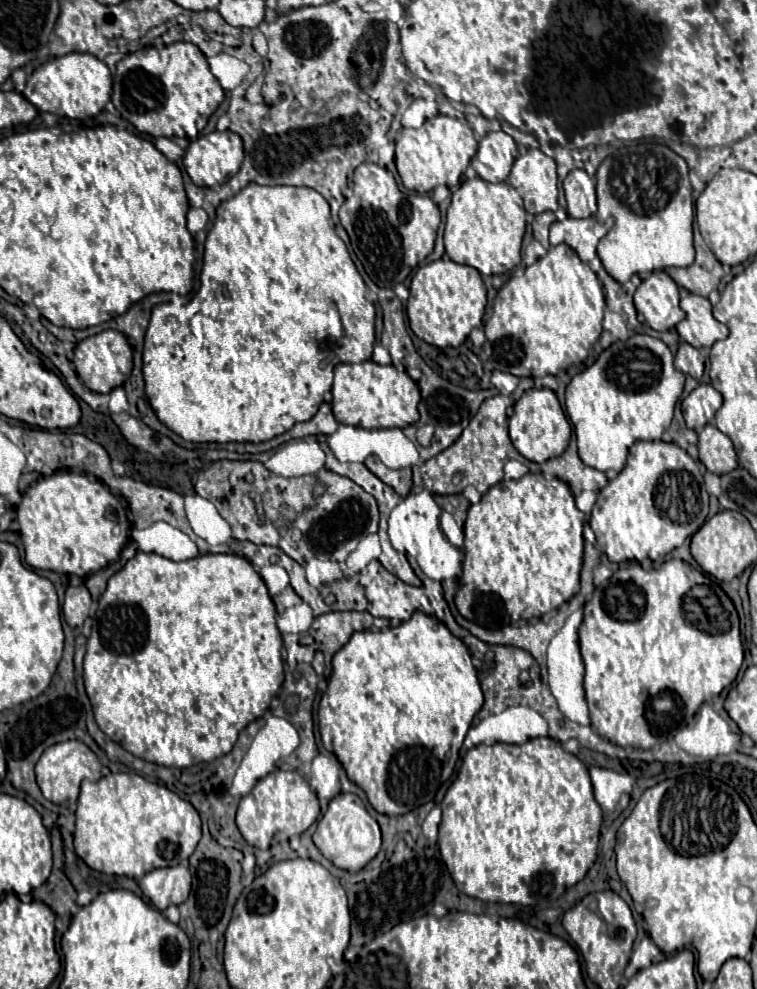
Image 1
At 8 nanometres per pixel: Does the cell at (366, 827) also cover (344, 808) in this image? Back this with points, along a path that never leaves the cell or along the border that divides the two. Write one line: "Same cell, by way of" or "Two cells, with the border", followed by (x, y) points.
Same cell, by way of (356, 818)

